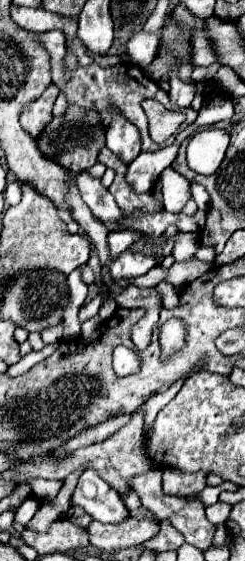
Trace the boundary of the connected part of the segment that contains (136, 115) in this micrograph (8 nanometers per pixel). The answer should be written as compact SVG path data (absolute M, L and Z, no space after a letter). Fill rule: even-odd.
M55 30L55 32L43 32L35 38L41 46L45 46L45 50L49 52L51 56L51 78L53 78L53 84L67 96L67 102L73 104L73 106L79 106L87 112L99 112L99 126L103 130L109 128L111 124L111 108L117 108L121 112L123 118L127 118L129 122L133 122L137 126L139 132L141 132L141 140L143 140L143 150L161 150L165 146L171 146L175 140L167 140L163 144L155 144L151 138L149 138L149 132L147 132L147 116L141 108L141 102L145 98L151 98L151 92L153 92L153 100L161 102L163 106L171 108L171 100L167 96L167 92L163 92L157 82L153 82L151 86L151 78L135 64L129 64L129 62L121 62L117 66L111 66L111 68L101 68L97 62L89 64L89 66L79 66L75 72L65 72L65 56L67 56L67 50L65 50L65 34L61 30Z

